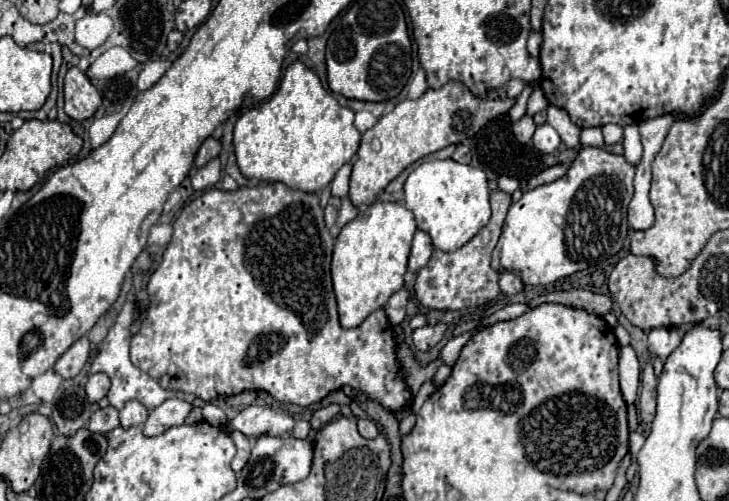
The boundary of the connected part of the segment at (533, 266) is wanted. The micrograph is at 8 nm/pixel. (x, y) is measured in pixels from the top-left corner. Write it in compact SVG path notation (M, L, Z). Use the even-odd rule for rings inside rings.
M582 148L564 178L534 190L526 190L522 198L510 206L502 236L492 252L492 268L496 272L516 272L526 286L546 286L578 270L584 270L590 264L614 256L628 236L626 210L634 194L632 180L634 168L622 156L602 148ZM614 212L620 212L620 222L612 218Z

